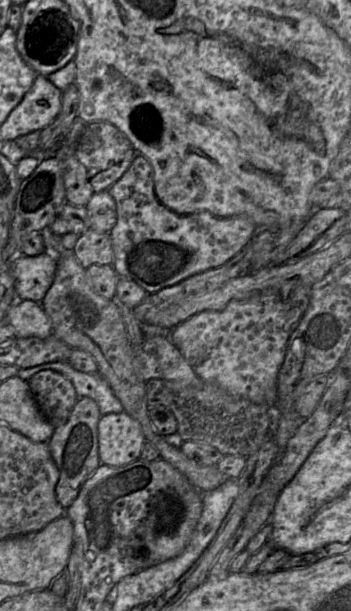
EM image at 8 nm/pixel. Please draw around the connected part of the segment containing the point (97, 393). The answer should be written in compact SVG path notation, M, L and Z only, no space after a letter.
M50 362L31 368L19 369L17 377L28 382L33 375L43 370L55 371L69 379L78 397L93 399L97 403L101 415L123 412L122 403L115 396L112 388L102 375L80 372L68 362Z

